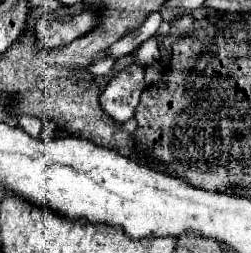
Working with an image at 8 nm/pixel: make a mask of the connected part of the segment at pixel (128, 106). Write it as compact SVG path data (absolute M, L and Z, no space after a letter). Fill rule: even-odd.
M134 65L130 73L118 73L104 89L100 95L100 105L102 109L116 119L118 123L128 121L134 117L134 111L138 107L140 95L146 87L144 83L144 69L142 65Z

